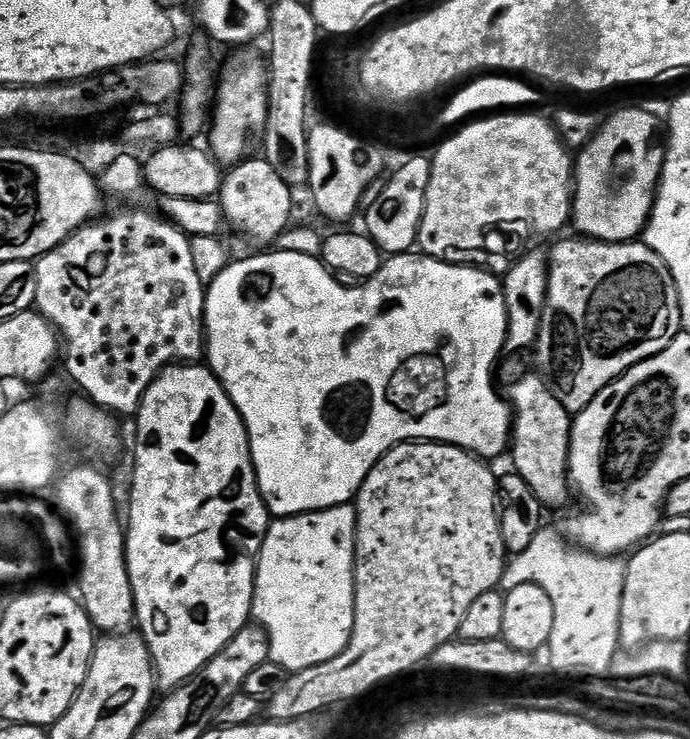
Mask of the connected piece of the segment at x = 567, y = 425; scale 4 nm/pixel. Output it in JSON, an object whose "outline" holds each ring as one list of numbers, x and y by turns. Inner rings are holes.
{"outline":[[530,372,510,390,508,400,513,412,513,431,510,436,510,456,515,473,534,490,545,509,564,504,570,496,568,479,569,440,572,437,572,416,553,396,539,373]]}

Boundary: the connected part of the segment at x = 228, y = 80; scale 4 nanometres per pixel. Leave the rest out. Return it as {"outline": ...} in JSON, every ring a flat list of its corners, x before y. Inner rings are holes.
{"outline":[[246,50,237,51,240,53,238,53,237,56,234,57,233,60,230,61,229,64,225,66,224,77,222,77,221,80,219,77,218,87,215,89,214,92,214,111,211,113,210,116,210,128,212,124,212,145,210,145,210,151,212,155,216,157,217,161,219,161,219,163,224,166,235,166,239,164,241,160,245,159,245,157,249,155,248,143,251,142,252,135,254,135,255,132,259,130,259,128,261,131,261,129,263,129,265,125,267,125,268,123,268,77,270,75,270,69,266,63,265,57,261,55,261,53,259,56,259,54,256,52,242,52,242,51,246,51]]}

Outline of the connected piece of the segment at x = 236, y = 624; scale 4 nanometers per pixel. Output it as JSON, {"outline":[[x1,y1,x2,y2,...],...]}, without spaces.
{"outline":[[177,362,172,367,164,369,160,377,152,383,150,390,146,390,140,403,140,411,134,417,134,423,136,423,136,465,132,468,132,493,128,496,124,557,134,594,139,635,143,636,152,655,152,667,156,669,157,685,161,689,171,690,180,687,193,676,199,676,203,668,243,628,249,627,252,599,256,589,256,559,260,557,262,542,268,533,270,513,264,504,256,481,256,471,250,454,250,442,244,420,211,368,196,362]]}

